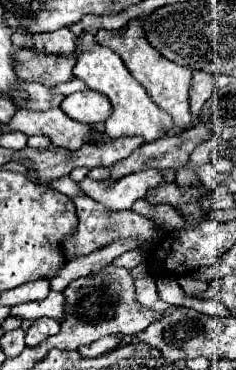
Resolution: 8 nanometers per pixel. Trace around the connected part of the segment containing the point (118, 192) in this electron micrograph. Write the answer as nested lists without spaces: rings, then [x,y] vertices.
[[[143,170],[121,178],[121,182],[113,182],[113,186],[101,186],[97,180],[91,178],[83,178],[77,184],[81,184],[87,196],[101,202],[103,206],[111,210],[121,210],[121,208],[131,208],[135,200],[145,198],[147,190],[161,184],[161,180],[163,178],[159,170]]]

